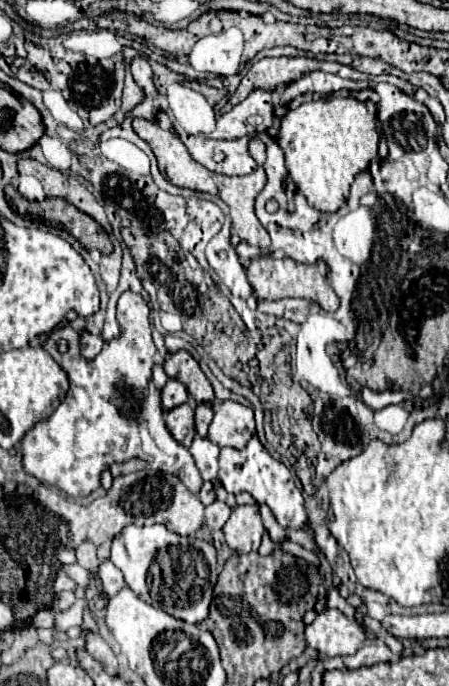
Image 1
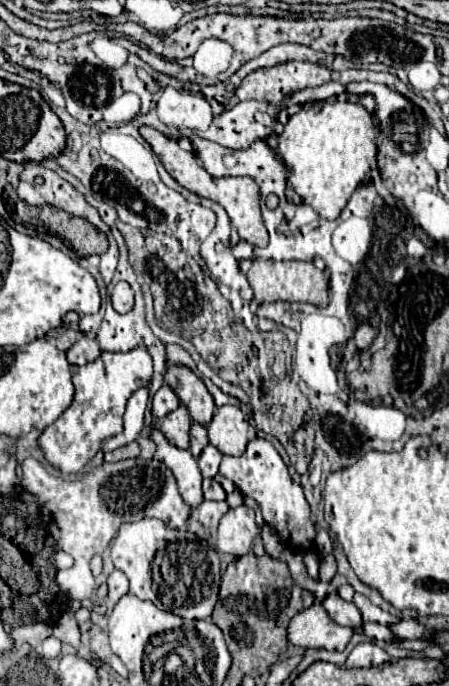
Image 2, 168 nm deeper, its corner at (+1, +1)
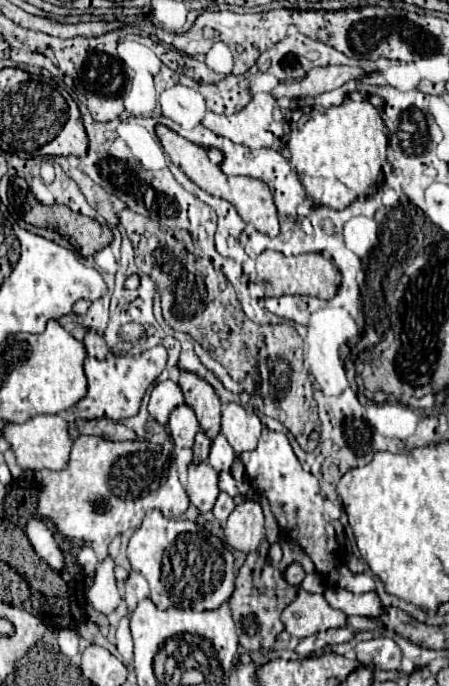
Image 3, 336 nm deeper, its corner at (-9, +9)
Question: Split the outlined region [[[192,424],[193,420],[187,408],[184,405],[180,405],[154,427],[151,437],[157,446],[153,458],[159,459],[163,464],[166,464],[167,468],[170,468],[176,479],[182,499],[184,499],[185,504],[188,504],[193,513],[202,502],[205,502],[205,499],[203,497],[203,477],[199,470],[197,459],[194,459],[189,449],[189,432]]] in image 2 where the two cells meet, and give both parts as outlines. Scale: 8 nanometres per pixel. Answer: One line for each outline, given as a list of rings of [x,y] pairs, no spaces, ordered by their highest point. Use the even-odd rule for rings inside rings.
[[[180,405],[163,418],[158,427],[170,444],[173,444],[176,448],[189,449],[189,432],[192,424],[193,420],[187,408]]]
[[[158,425],[153,429],[151,436],[156,447],[154,459],[166,464],[176,479],[178,490],[185,504],[191,508],[192,513],[205,502],[203,497],[203,477],[190,449],[176,448],[170,444]]]

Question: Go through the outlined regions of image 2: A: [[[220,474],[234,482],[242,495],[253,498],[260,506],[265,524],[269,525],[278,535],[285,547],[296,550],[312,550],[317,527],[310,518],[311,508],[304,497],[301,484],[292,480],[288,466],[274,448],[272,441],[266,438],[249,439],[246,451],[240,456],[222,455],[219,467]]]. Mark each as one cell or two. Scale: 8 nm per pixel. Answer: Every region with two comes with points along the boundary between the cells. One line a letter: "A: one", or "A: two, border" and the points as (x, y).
A: one

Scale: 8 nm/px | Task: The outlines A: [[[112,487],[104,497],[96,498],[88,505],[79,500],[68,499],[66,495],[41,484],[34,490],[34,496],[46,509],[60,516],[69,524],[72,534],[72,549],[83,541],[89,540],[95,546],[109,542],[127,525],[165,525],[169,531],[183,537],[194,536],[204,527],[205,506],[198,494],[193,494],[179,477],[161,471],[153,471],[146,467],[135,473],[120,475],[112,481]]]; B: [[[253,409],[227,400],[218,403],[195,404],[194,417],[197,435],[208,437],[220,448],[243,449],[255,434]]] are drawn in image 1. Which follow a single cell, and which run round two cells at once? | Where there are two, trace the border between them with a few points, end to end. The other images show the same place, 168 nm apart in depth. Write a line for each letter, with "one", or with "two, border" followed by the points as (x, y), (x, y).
A: one
B: two, border (215, 405), (213, 416), (207, 428), (207, 435)

